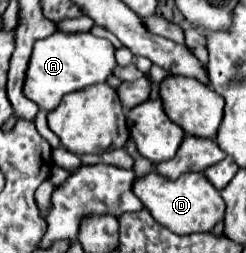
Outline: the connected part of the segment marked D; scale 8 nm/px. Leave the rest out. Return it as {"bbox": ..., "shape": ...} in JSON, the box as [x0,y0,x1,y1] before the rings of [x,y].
{"bbox":[133,172,225,234],"shape":[[[149,172],[133,182],[133,194],[143,202],[143,206],[151,212],[151,216],[165,228],[175,234],[193,234],[213,230],[213,226],[225,214],[225,202],[221,194],[205,180],[203,174],[189,172],[179,176],[177,180],[169,180],[157,172]]]}

